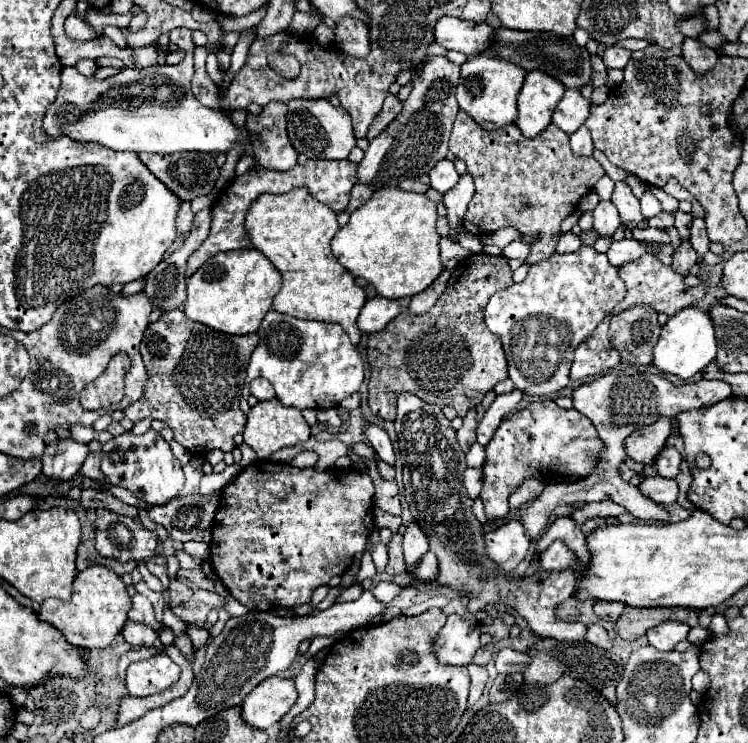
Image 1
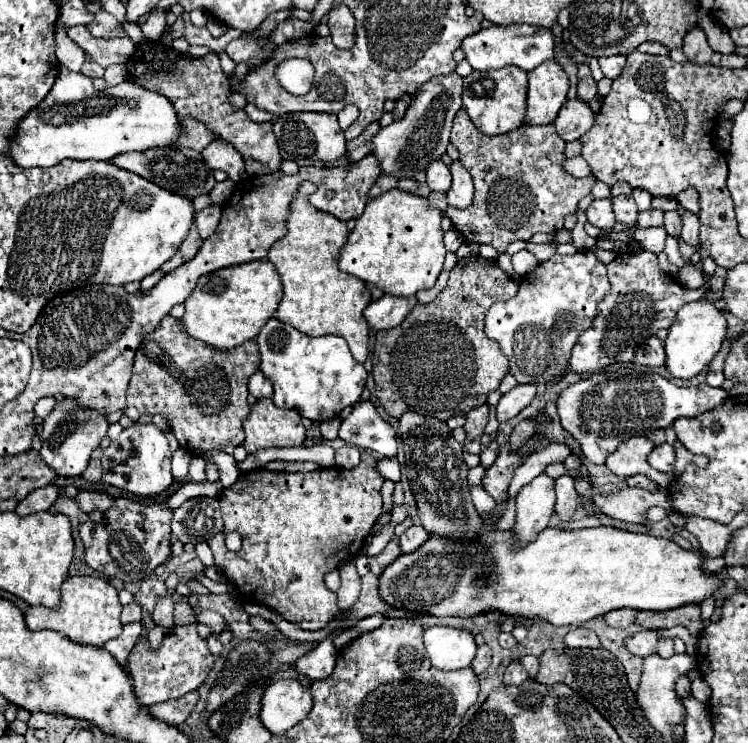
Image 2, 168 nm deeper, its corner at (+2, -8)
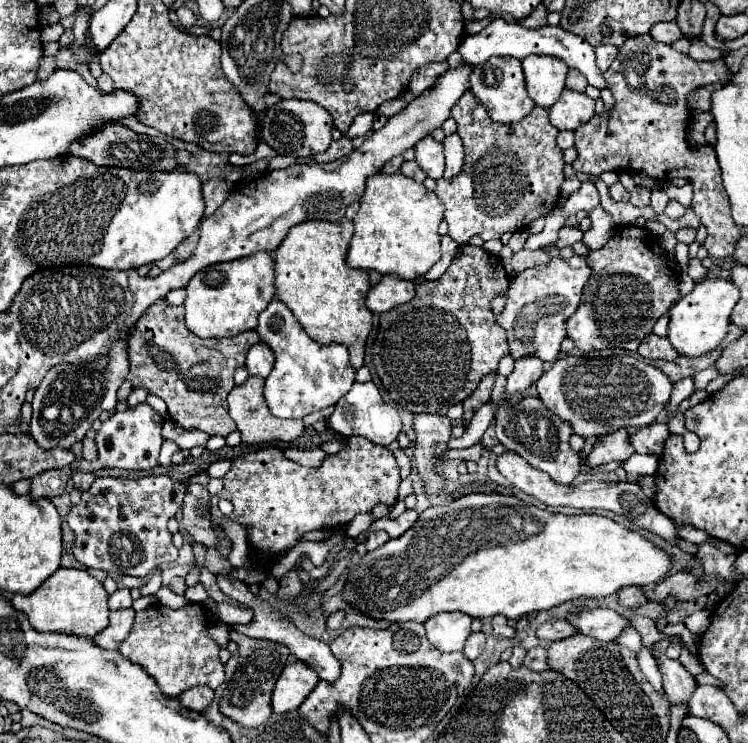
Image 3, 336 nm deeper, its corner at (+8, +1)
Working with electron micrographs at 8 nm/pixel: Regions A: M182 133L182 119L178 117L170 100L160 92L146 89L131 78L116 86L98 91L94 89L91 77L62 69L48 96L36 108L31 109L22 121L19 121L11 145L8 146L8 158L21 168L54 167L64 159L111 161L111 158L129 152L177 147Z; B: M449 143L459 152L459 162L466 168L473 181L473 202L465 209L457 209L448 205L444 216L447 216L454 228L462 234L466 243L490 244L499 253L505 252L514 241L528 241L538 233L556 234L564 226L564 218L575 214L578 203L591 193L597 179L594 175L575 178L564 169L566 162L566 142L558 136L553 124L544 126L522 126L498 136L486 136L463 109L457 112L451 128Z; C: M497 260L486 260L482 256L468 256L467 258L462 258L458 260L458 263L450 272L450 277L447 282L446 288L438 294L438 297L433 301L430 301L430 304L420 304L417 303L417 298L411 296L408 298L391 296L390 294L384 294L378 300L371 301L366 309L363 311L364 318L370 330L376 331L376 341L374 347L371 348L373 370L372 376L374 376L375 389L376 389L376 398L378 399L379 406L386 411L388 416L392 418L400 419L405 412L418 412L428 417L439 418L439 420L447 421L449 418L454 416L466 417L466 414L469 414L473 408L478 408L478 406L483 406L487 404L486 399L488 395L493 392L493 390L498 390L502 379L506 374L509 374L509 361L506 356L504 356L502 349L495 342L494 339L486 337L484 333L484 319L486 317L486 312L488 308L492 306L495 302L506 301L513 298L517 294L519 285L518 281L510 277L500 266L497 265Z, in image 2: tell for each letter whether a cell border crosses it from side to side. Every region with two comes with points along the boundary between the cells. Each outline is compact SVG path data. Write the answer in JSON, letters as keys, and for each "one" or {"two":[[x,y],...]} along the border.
{"A":"one","B":"one","C":{"two":[[417,303],[400,323],[393,327],[376,331]]}}

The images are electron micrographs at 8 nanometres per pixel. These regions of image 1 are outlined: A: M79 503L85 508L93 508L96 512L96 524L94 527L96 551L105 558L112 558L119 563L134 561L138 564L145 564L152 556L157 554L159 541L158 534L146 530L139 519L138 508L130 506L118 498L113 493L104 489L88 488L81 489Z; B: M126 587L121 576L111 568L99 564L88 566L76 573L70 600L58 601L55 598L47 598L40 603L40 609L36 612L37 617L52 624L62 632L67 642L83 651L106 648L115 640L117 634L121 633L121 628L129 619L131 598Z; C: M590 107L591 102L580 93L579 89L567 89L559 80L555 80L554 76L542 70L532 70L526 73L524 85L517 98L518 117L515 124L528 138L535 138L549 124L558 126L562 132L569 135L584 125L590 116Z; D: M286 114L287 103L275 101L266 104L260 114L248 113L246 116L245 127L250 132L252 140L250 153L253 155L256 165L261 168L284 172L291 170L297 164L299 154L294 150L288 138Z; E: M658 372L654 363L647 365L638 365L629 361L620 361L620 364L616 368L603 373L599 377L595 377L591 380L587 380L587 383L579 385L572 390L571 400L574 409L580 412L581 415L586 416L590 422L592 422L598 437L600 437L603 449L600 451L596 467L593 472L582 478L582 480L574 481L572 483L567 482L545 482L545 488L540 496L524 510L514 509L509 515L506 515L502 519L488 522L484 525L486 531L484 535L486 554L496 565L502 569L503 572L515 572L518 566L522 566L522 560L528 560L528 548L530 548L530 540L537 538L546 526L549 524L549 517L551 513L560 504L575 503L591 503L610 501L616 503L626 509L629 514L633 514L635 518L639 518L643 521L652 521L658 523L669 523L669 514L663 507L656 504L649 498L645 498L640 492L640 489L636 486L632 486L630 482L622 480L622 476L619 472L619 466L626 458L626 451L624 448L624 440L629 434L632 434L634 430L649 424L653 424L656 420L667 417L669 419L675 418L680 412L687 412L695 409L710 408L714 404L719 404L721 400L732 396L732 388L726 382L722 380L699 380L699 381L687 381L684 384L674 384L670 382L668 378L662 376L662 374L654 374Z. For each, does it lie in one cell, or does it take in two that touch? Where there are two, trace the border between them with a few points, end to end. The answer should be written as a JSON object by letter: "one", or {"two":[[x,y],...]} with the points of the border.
{"A":{"two":[[95,509],[97,507],[106,507],[117,513],[139,519]]},"B":"one","C":{"two":[[566,88],[552,112],[551,123]]},"D":"one","E":{"two":[[486,530],[498,527],[510,519],[519,519],[531,538]]}}

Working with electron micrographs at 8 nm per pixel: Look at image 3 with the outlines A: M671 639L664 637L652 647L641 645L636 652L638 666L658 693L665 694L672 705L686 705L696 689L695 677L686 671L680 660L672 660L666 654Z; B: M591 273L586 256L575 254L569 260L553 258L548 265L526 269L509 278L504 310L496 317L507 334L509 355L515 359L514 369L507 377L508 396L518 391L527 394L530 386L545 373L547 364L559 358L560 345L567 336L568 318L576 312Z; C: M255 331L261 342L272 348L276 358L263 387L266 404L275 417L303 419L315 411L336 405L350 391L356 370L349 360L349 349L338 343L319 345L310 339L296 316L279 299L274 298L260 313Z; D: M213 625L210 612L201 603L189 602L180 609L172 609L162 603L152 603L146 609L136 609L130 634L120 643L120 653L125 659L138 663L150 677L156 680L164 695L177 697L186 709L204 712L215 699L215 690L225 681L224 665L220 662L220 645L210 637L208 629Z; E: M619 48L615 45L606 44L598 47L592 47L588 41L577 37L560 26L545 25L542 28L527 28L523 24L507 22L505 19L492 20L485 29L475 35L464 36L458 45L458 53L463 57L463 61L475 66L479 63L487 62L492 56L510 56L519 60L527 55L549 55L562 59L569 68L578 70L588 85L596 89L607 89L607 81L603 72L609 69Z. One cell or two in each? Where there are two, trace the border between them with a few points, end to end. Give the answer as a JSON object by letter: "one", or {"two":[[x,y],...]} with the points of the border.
{"A":{"two":[[649,648],[661,675],[662,690],[664,692]]},"B":{"two":[[515,360],[528,354],[534,354],[547,363]]},"C":"one","D":{"two":[[214,690],[207,685],[192,686],[188,690],[184,690],[177,697]]},"E":{"two":[[595,47],[595,65],[602,72]]}}

